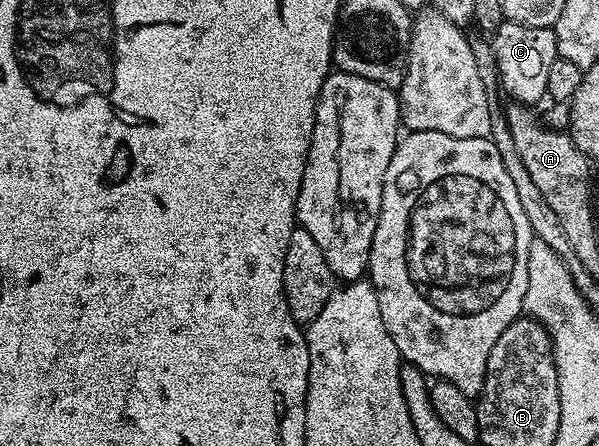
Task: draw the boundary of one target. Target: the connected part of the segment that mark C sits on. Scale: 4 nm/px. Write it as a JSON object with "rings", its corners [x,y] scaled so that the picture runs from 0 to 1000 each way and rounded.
{"rings":[[[841,45],[823,72],[823,101],[838,209],[866,233],[908,226],[913,220],[917,150],[930,128],[925,65],[917,58],[878,58]]]}

